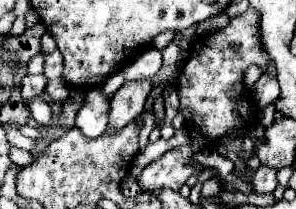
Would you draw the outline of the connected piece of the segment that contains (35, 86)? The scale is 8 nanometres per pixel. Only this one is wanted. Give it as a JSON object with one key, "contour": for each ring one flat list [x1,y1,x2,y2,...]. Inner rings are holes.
{"contour":[[26,75,22,79,22,99,28,101,32,97,42,95,46,91,46,85,48,85,46,75]]}

